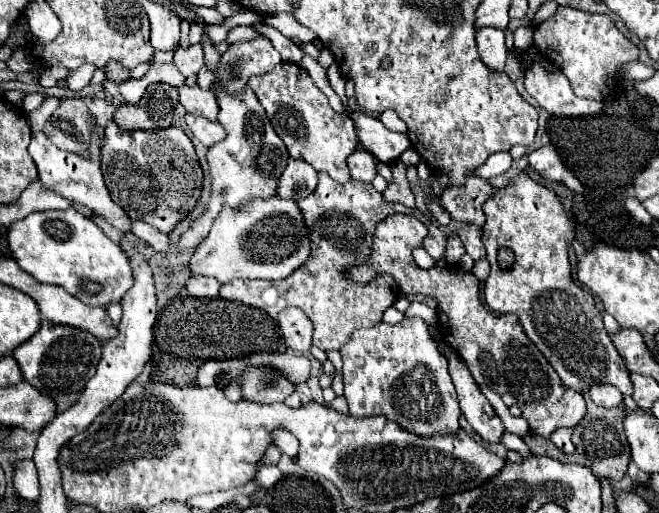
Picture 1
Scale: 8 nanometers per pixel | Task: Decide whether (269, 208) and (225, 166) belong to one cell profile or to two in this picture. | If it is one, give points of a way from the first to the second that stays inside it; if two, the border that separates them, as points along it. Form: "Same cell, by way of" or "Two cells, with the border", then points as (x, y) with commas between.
Two cells, with the border (196, 248), (200, 246), (201, 241), (211, 230), (224, 204), (238, 207), (244, 202), (258, 198), (268, 199), (276, 195)

